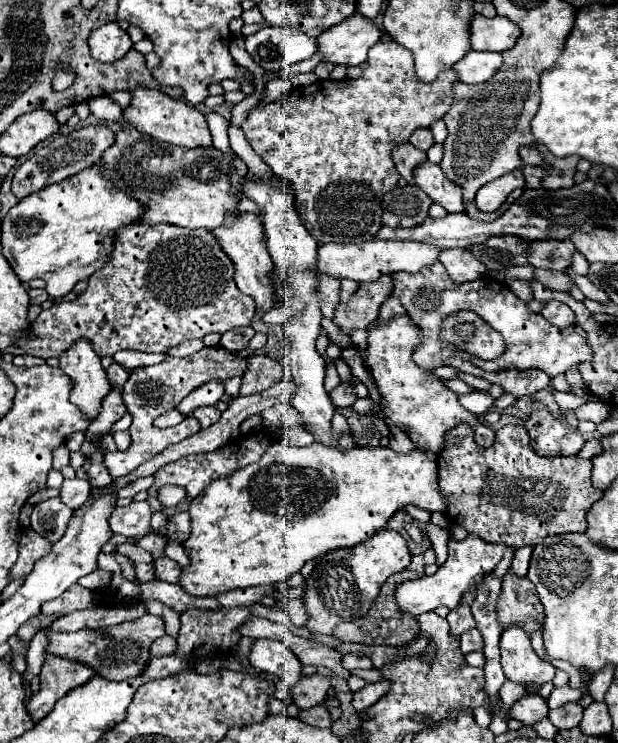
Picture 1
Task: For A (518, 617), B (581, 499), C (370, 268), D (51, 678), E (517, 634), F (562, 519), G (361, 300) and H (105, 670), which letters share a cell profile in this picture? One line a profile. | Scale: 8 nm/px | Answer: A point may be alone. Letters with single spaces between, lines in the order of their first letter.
A
B F
C
D
E
G
H

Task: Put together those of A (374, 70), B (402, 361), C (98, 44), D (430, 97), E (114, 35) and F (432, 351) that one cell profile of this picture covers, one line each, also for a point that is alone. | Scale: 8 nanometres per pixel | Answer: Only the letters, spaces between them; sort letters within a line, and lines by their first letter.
A D
B
C E
F

